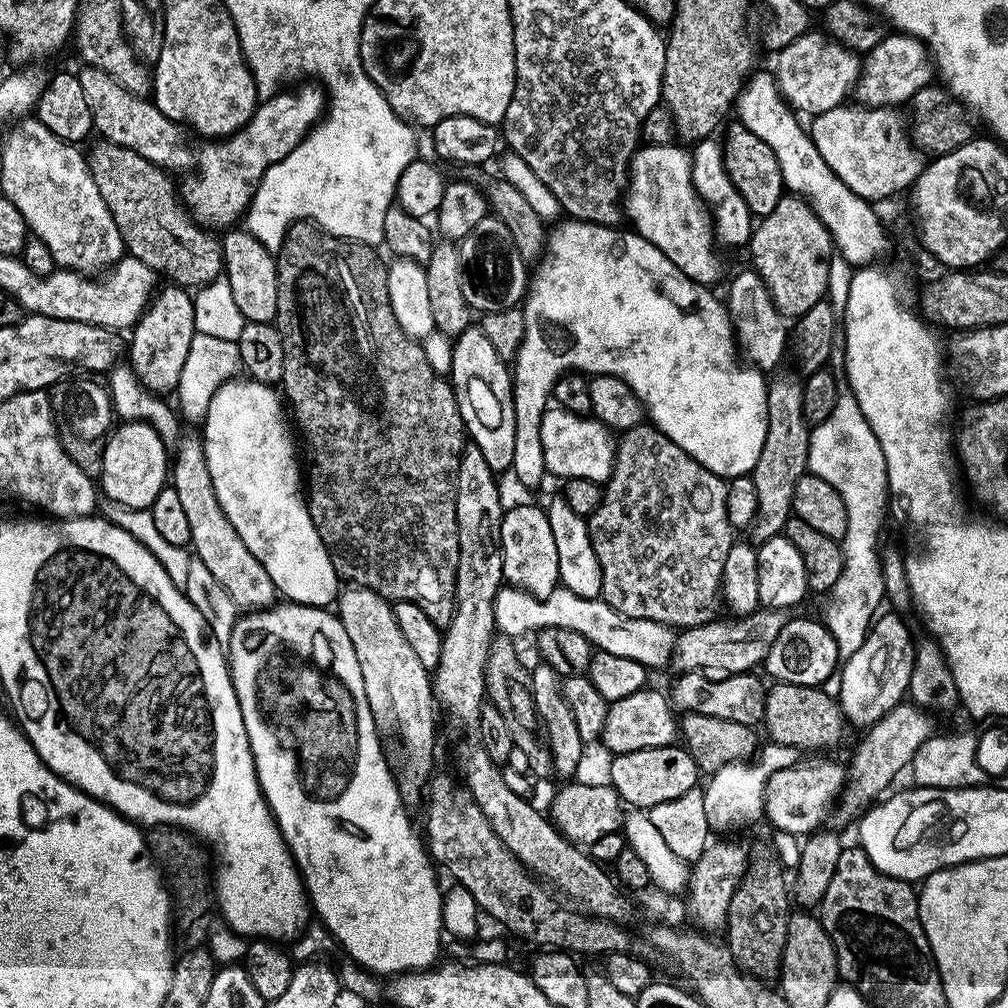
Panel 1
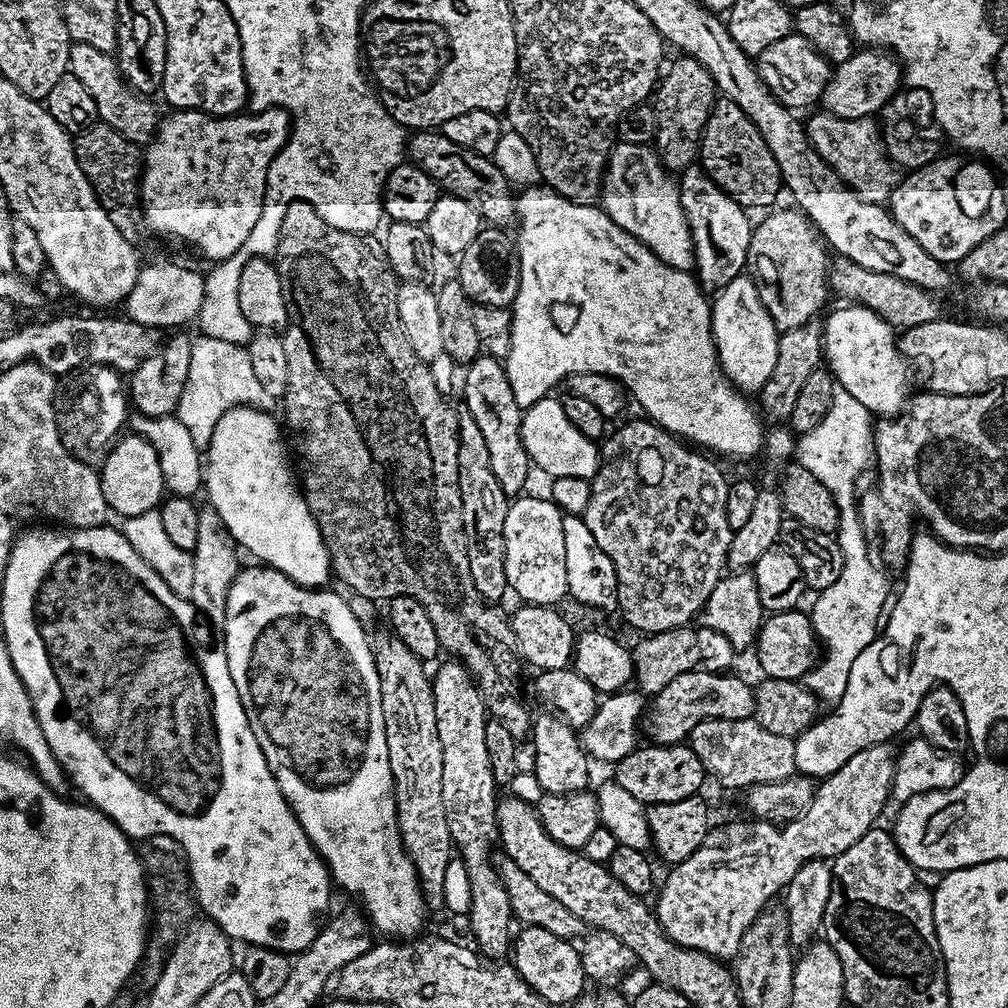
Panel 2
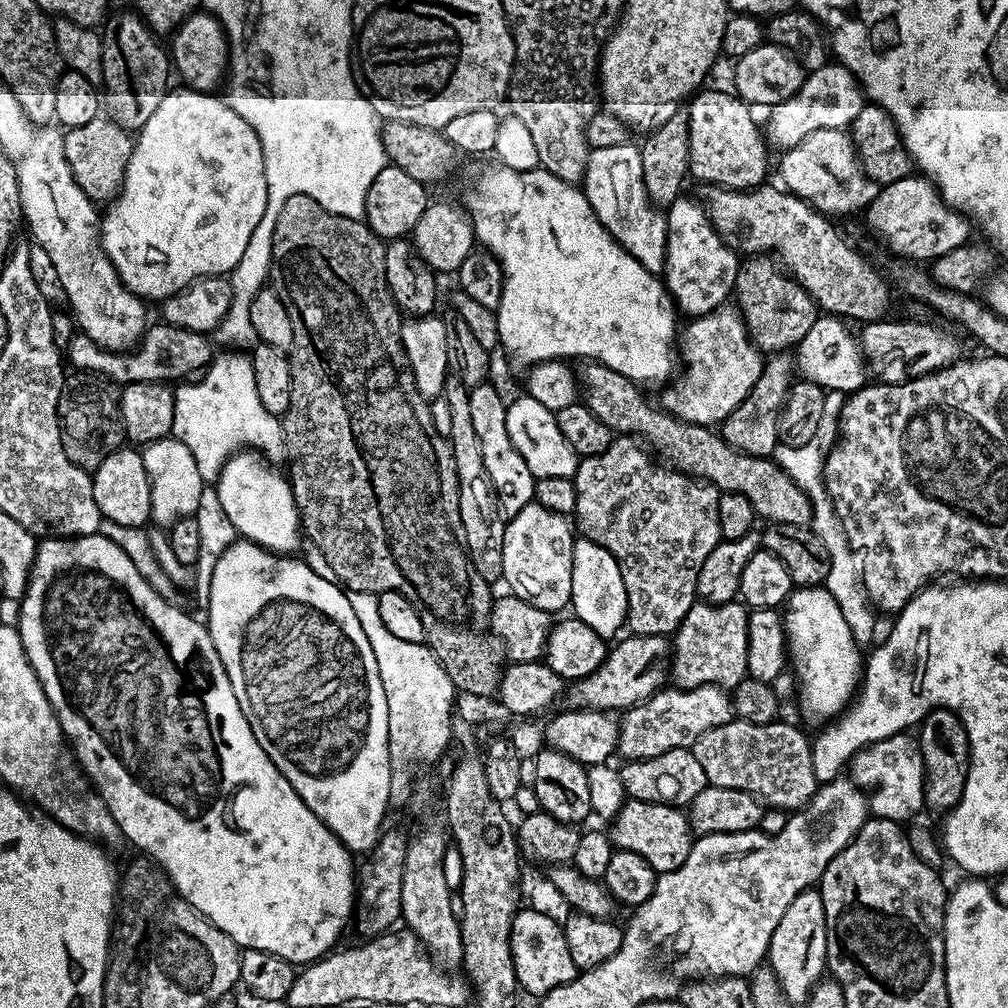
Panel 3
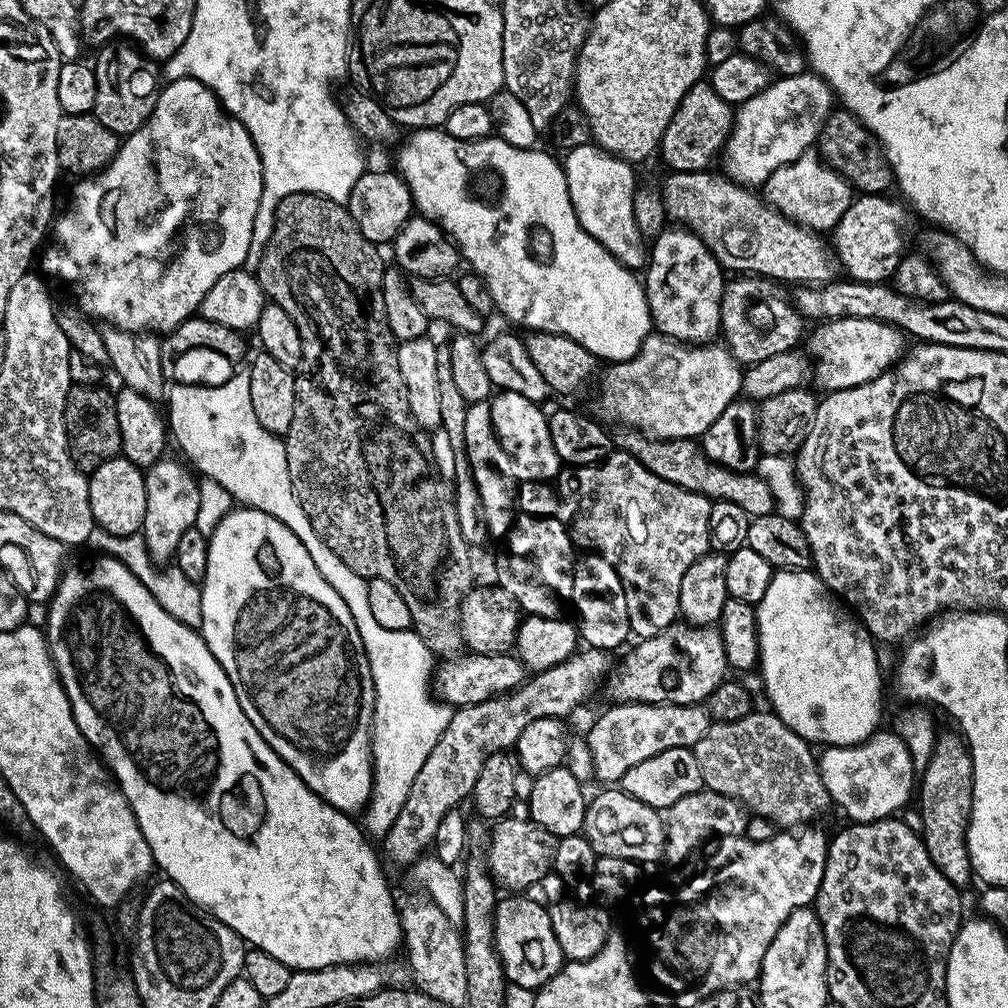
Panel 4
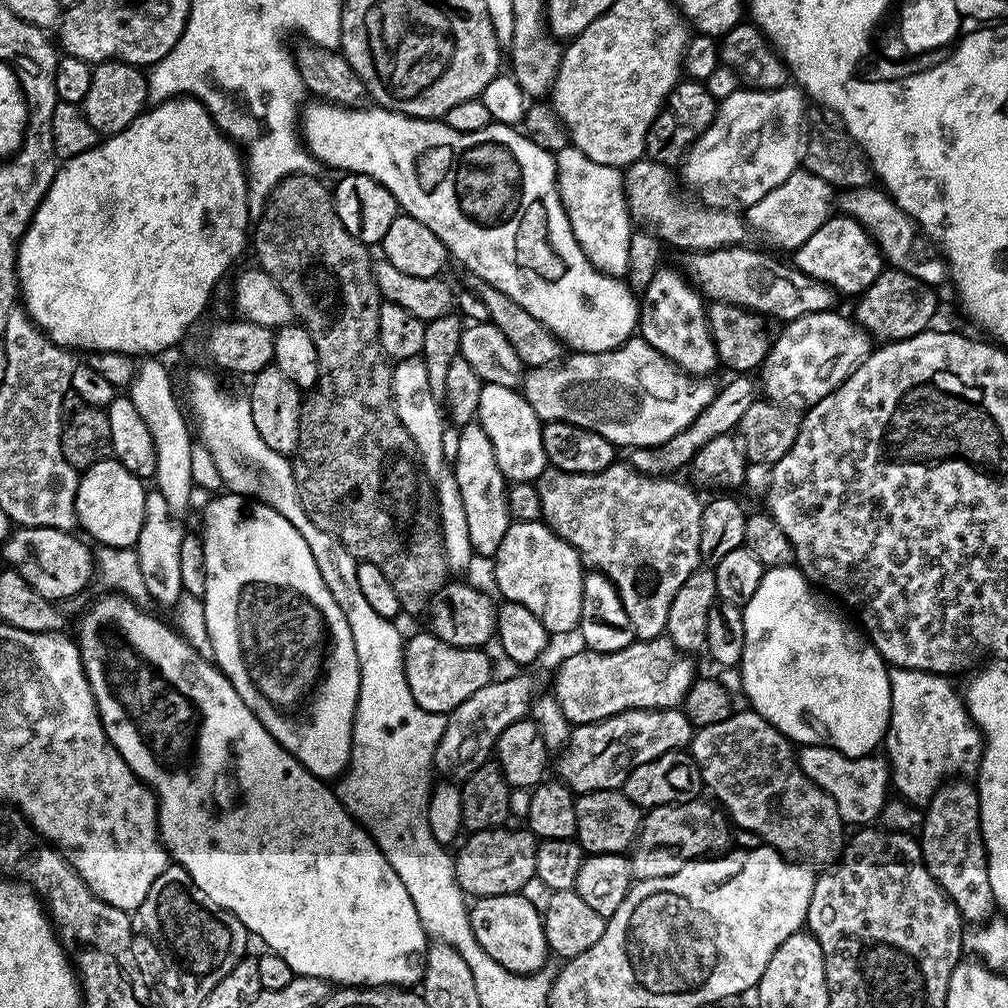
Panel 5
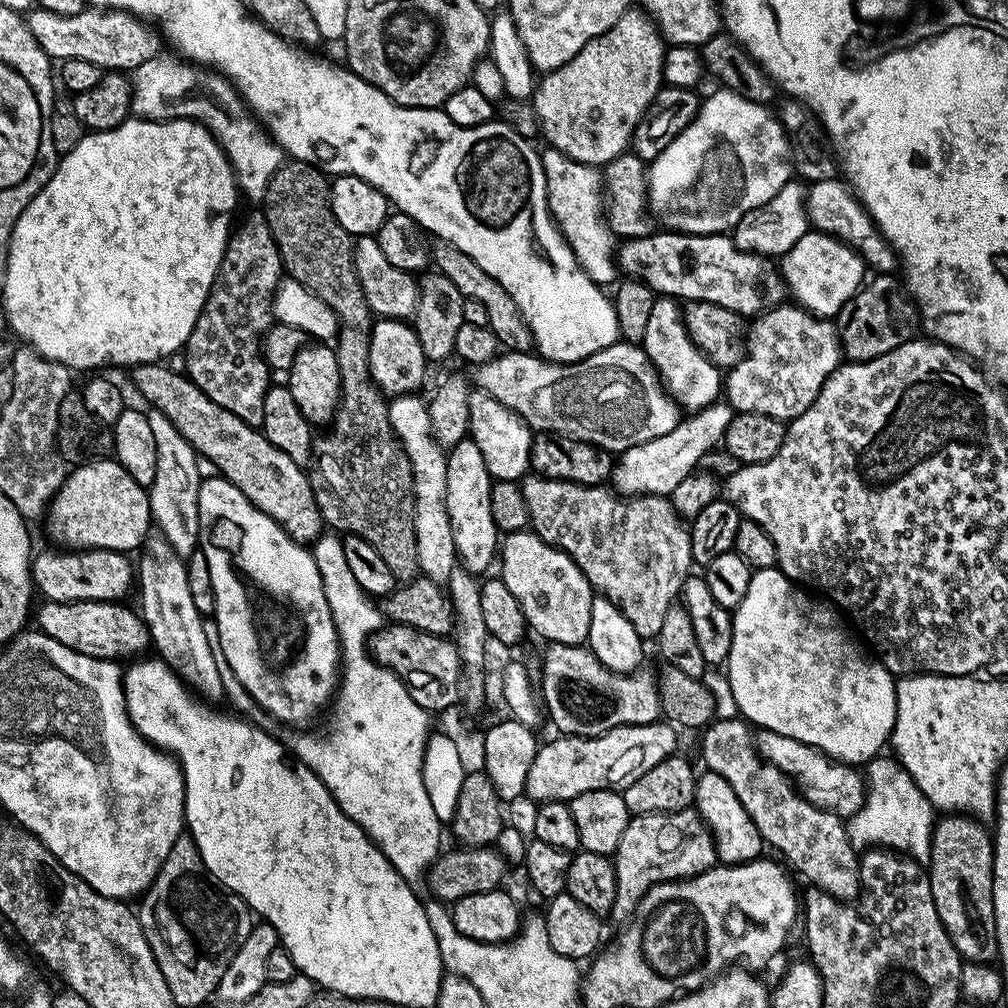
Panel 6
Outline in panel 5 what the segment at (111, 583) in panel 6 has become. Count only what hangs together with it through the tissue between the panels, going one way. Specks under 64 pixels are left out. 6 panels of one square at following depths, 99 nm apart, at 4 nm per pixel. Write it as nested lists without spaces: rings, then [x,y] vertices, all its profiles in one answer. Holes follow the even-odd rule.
[[[17,527],[3,541],[4,556],[13,569],[36,588],[38,594],[51,602],[66,602],[71,596],[85,591],[94,576],[94,552],[87,548],[72,532],[63,532],[57,528],[21,528]]]

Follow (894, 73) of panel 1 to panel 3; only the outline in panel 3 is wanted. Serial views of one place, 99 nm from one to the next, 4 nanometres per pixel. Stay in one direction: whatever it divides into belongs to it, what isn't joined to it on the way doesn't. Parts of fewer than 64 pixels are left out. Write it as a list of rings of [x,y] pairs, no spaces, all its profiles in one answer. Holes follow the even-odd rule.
[[[829,62],[821,68],[811,69],[794,95],[767,109],[768,121],[763,121],[762,132],[773,149],[793,148],[798,146],[798,142],[802,142],[802,138],[806,138],[806,134],[814,134],[814,130],[847,129],[854,122],[854,118],[858,118],[865,103],[866,97],[860,85],[845,70],[843,64]]]

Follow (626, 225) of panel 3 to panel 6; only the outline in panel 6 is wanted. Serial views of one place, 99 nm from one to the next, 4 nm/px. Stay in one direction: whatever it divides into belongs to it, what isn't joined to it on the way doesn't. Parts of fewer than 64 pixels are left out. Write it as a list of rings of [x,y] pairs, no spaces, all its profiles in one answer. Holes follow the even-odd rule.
[[[545,147],[540,152],[540,161],[546,174],[546,190],[548,191],[548,209],[552,211],[552,220],[556,227],[560,229],[564,240],[570,246],[570,250],[576,255],[576,260],[580,263],[584,273],[591,278],[595,284],[601,286],[612,286],[618,280],[618,260],[614,255],[614,237],[608,217],[606,215],[606,193],[602,183],[602,176],[593,165],[574,162],[566,158],[557,148]]]

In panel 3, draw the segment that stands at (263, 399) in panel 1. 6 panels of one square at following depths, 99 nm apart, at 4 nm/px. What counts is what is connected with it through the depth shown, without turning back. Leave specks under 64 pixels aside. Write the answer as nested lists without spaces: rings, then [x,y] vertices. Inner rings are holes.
[[[241,450],[229,456],[214,487],[225,518],[243,539],[277,554],[292,554],[302,541],[300,509],[296,506],[291,483],[271,467],[275,468],[261,453]]]

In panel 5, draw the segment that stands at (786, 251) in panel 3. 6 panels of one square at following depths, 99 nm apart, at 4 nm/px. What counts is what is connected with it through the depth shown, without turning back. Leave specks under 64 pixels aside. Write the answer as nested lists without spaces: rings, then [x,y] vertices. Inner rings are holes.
[[[647,158],[642,160],[635,160],[633,164],[629,164],[626,171],[623,173],[624,178],[624,193],[626,194],[626,198],[628,199],[628,211],[632,213],[632,219],[635,221],[637,225],[641,229],[647,230],[652,233],[653,236],[656,237],[657,240],[663,242],[665,245],[673,244],[676,248],[684,248],[683,250],[687,250],[688,252],[713,252],[716,248],[730,248],[733,246],[740,246],[745,243],[744,240],[744,232],[746,233],[746,224],[743,219],[740,220],[735,211],[732,210],[721,210],[719,208],[710,208],[706,204],[700,203],[697,199],[694,199],[692,197],[692,200],[688,196],[683,196],[682,193],[679,192],[678,189],[676,189],[676,180],[678,184],[678,176],[676,173],[676,176],[671,167],[667,164],[659,164],[657,160],[649,160]]]

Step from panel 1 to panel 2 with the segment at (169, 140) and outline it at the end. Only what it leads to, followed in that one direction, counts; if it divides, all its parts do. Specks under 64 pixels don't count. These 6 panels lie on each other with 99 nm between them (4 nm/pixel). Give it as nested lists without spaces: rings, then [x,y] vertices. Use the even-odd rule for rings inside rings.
[[[73,43],[68,50],[68,72],[86,90],[90,90],[90,98],[94,98],[96,115],[99,123],[108,124],[122,138],[137,146],[144,146],[151,141],[157,127],[158,115],[156,108],[151,104],[147,95],[138,93],[130,87],[120,74],[120,68],[116,65],[116,57],[113,53],[97,50],[94,46]]]

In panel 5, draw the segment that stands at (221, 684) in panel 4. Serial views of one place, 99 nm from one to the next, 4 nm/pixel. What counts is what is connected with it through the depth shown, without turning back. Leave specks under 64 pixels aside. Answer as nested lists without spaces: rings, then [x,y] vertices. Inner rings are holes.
[[[104,594],[101,600],[93,599],[90,607],[79,617],[80,636],[78,647],[80,660],[84,664],[84,673],[88,679],[87,691],[96,702],[96,712],[100,725],[108,741],[114,745],[117,754],[130,766],[130,770],[156,793],[158,805],[158,823],[160,838],[166,845],[171,859],[182,865],[186,874],[206,894],[210,903],[233,912],[242,922],[242,926],[253,937],[256,936],[265,945],[267,951],[273,952],[284,960],[286,966],[297,976],[313,976],[327,980],[332,986],[363,986],[379,988],[381,986],[416,986],[424,978],[424,956],[428,953],[430,937],[424,931],[402,886],[402,878],[394,874],[394,866],[386,862],[382,850],[372,841],[371,836],[360,827],[351,812],[340,803],[340,797],[332,792],[327,783],[310,774],[274,737],[258,722],[258,718],[238,698],[234,686],[224,673],[216,667],[207,655],[199,656],[196,648],[173,625],[163,624],[156,616],[143,612],[135,599],[123,594]]]

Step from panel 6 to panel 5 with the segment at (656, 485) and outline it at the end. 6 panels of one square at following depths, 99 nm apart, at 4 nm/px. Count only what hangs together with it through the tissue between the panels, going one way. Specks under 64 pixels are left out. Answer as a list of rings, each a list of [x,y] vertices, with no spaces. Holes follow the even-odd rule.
[[[740,374],[729,382],[725,388],[721,387],[716,393],[716,397],[694,418],[694,422],[686,430],[682,430],[670,442],[660,445],[659,448],[634,448],[630,452],[630,463],[638,472],[645,474],[672,474],[675,468],[691,465],[695,455],[708,442],[710,438],[727,436],[739,425],[742,414],[750,410],[750,406],[758,399],[758,384],[751,375]]]

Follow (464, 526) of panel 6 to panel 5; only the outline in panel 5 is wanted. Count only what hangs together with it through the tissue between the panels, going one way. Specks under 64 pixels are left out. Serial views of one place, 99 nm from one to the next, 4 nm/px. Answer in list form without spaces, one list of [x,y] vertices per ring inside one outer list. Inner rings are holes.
[[[478,422],[466,424],[459,432],[460,437],[456,440],[454,473],[461,488],[472,550],[477,557],[492,558],[495,557],[498,546],[502,546],[502,538],[506,538],[506,530],[510,523],[510,484],[504,478],[494,446],[482,425]]]

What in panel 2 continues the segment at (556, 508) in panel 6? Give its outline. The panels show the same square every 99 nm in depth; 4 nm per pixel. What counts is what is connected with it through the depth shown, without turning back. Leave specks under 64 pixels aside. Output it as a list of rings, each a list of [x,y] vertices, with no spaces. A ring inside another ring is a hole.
[[[647,419],[632,420],[624,424],[612,437],[609,435],[603,441],[600,448],[600,468],[592,477],[590,483],[590,506],[586,506],[582,519],[594,534],[594,542],[610,558],[610,562],[616,571],[616,604],[620,612],[640,631],[640,634],[651,634],[654,632],[665,632],[671,628],[683,628],[689,623],[688,620],[697,615],[703,609],[704,603],[710,598],[714,586],[720,581],[720,577],[726,568],[726,557],[728,547],[732,541],[732,527],[726,522],[726,494],[728,493],[729,481],[724,480],[724,472],[707,455],[693,450],[687,443],[681,442],[671,432],[665,432],[659,424]]]

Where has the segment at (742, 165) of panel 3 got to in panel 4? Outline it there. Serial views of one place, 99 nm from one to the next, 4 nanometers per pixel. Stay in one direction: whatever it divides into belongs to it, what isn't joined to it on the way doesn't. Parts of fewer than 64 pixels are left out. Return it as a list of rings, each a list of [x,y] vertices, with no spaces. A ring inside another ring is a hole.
[[[708,82],[696,84],[684,95],[678,110],[674,110],[674,118],[670,118],[670,126],[664,131],[662,152],[677,169],[707,169],[711,165],[708,163],[723,153],[728,137],[732,135],[733,119],[733,105],[727,104]]]

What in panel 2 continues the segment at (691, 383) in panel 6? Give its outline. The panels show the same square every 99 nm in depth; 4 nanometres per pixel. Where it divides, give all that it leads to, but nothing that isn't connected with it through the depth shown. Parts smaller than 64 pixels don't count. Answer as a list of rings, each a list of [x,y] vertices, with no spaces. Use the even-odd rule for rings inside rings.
[[[699,166],[688,167],[679,173],[678,187],[682,210],[692,235],[694,275],[705,290],[724,288],[745,271],[753,221],[748,221],[749,213],[736,201],[736,197],[723,192]]]

